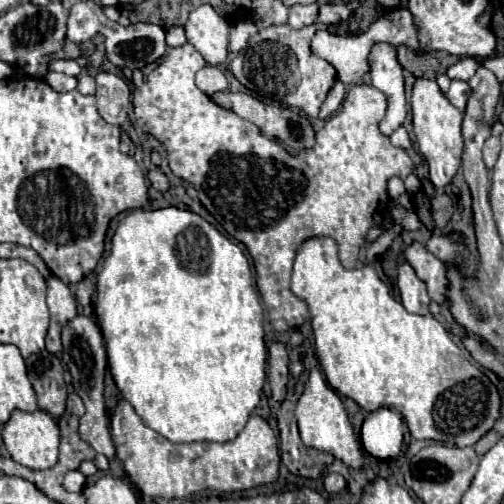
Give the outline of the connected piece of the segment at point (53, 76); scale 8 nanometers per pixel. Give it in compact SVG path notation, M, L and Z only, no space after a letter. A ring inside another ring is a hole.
M48 72L48 74L44 76L44 80L46 80L56 92L68 92L68 90L74 90L74 88L76 88L76 78L74 78L74 76L60 74L60 72Z

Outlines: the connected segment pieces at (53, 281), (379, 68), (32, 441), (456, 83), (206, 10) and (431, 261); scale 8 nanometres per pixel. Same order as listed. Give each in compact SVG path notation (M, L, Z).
M50 276L48 280L48 308L50 308L50 328L46 336L46 350L56 354L62 350L60 342L60 330L76 316L76 300L70 292L70 288L56 276Z
M376 44L370 52L370 76L372 86L388 98L388 110L380 122L380 132L390 136L402 126L406 118L406 98L404 98L404 76L402 66L396 58L396 48L390 44Z
M14 410L8 418L8 422L2 426L2 440L4 440L4 446L6 446L8 454L12 456L12 460L16 460L18 464L24 464L32 470L52 468L58 460L60 430L58 430L56 420L44 410L36 410L36 412Z
M452 80L452 86L450 86L450 90L448 90L448 100L460 110L460 112L464 112L464 108L466 108L466 100L468 100L468 94L470 94L470 90L468 90L468 82L460 82L460 80Z
M202 4L190 14L184 30L188 42L208 64L218 66L226 62L230 24L210 4Z
M414 242L404 252L408 264L414 266L416 274L426 282L428 294L434 302L446 304L446 292L448 292L448 266L438 260L434 254L430 254L422 244Z

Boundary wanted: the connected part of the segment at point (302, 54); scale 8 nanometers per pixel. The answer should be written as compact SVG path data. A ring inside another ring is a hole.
M288 24L268 26L260 30L250 40L250 44L230 60L230 70L236 76L236 80L244 84L250 92L260 94L264 98L272 98L290 108L300 108L310 118L318 118L320 106L328 90L336 82L336 72L330 62L312 54L310 40L314 32L314 24L300 30Z

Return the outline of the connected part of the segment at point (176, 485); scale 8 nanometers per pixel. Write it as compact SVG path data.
M120 400L112 414L112 440L116 444L116 456L122 460L126 474L146 496L184 500L206 488L220 492L248 490L274 482L278 476L278 438L262 416L250 416L244 430L230 442L174 444L158 432L146 428L132 404L128 400Z

